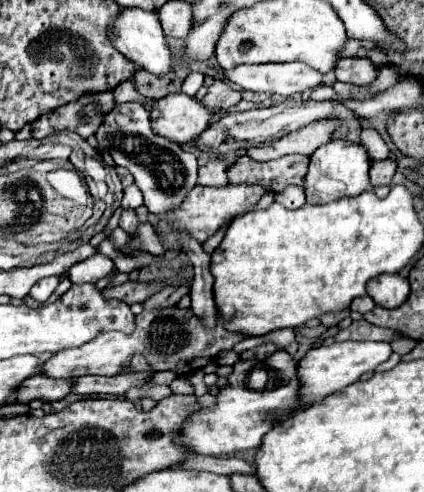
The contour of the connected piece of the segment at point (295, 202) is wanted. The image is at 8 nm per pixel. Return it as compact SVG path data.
M291 185L291 187L285 187L283 193L277 193L275 201L285 205L287 209L299 209L305 203L305 191L303 191L303 187Z

